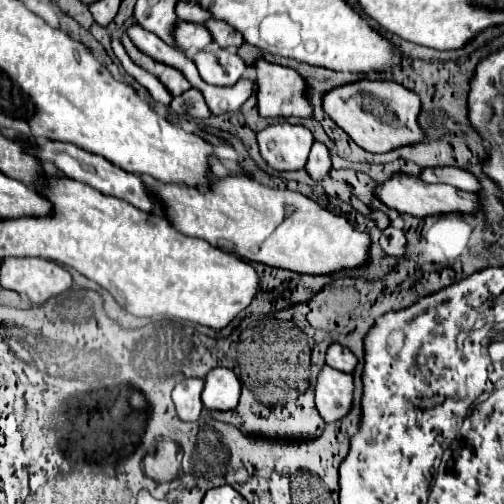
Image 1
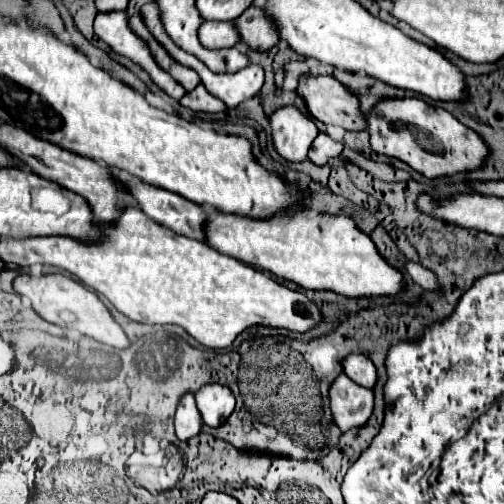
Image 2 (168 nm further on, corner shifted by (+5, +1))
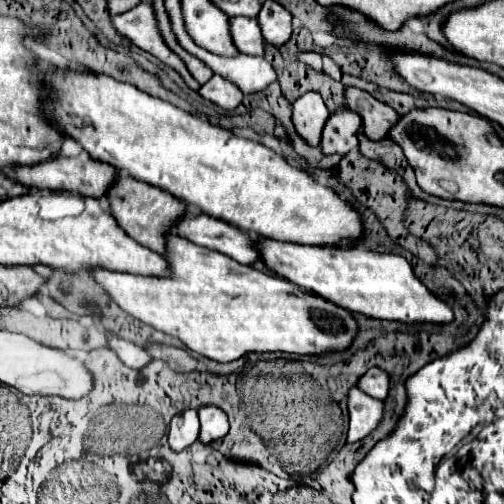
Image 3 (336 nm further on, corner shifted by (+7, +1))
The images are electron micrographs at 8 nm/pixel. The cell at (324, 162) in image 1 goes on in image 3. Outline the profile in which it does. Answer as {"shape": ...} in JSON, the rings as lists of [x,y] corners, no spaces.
{"shape":[[[337,109],[325,123],[321,133],[323,155],[345,155],[357,147],[357,133],[361,129],[361,117],[349,109]]]}

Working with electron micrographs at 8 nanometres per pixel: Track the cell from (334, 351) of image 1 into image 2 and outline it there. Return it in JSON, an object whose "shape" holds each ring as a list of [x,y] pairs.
{"shape":[[[353,353],[343,361],[343,371],[349,379],[353,379],[357,385],[365,387],[365,389],[373,389],[377,383],[377,369],[373,365],[371,359],[367,359],[365,355]]]}

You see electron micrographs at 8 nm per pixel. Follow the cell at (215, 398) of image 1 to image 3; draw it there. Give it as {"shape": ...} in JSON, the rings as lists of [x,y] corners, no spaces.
{"shape":[[[203,405],[199,409],[199,419],[201,419],[199,439],[203,443],[211,443],[215,439],[221,439],[229,431],[229,423],[227,423],[227,417],[225,417],[225,411],[219,409],[217,405]]]}

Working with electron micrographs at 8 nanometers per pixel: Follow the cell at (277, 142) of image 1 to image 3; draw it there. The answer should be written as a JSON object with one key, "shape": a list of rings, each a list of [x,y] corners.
{"shape":[[[305,93],[293,101],[291,121],[297,135],[309,145],[317,147],[321,141],[321,129],[329,117],[329,111],[319,93]]]}

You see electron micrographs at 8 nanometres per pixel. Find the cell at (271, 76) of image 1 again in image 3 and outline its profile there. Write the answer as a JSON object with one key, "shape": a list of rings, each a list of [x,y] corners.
{"shape":[[[347,87],[345,89],[343,107],[355,111],[361,117],[363,133],[369,139],[387,137],[387,129],[391,129],[393,121],[397,121],[397,117],[399,117],[391,107],[387,107],[385,103],[377,101],[367,91],[361,91],[357,87]]]}

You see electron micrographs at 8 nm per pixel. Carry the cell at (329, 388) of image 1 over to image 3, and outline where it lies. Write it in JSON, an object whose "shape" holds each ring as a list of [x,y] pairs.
{"shape":[[[351,387],[347,397],[347,409],[349,409],[347,441],[353,443],[367,437],[379,425],[383,415],[383,401],[361,393],[357,387]]]}

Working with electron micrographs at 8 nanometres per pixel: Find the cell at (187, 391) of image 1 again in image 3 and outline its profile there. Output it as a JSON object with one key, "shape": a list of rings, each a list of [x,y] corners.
{"shape":[[[185,409],[175,415],[169,425],[169,445],[173,451],[181,451],[199,439],[199,417],[195,409]]]}

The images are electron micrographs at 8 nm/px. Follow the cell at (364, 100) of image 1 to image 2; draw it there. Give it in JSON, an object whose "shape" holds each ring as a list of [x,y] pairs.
{"shape":[[[415,97],[383,101],[369,113],[367,121],[371,147],[377,153],[401,159],[427,179],[477,171],[485,165],[485,159],[489,155],[487,143],[475,131],[465,127],[449,111],[433,107]]]}

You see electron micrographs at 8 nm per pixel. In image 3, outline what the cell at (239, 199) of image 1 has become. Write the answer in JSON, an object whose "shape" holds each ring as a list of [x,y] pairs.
{"shape":[[[257,239],[261,261],[283,279],[313,291],[335,305],[377,319],[395,319],[403,323],[429,321],[449,323],[453,319],[451,307],[437,299],[415,275],[405,257],[395,253],[377,253],[345,243],[343,247],[329,245],[299,245],[275,239]]]}

